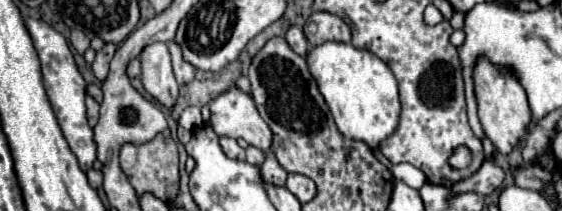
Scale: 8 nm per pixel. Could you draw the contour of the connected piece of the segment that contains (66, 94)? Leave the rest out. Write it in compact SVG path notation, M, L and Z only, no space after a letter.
M31 17L25 19L25 27L27 27L27 31L33 39L35 51L39 55L45 91L47 91L51 107L57 115L57 123L69 143L71 151L75 153L75 157L79 161L79 167L83 171L89 171L97 159L97 145L93 141L93 129L87 123L87 107L85 107L85 85L87 83L75 65L67 39L59 31L55 31L49 23L45 23L41 19L31 19Z

